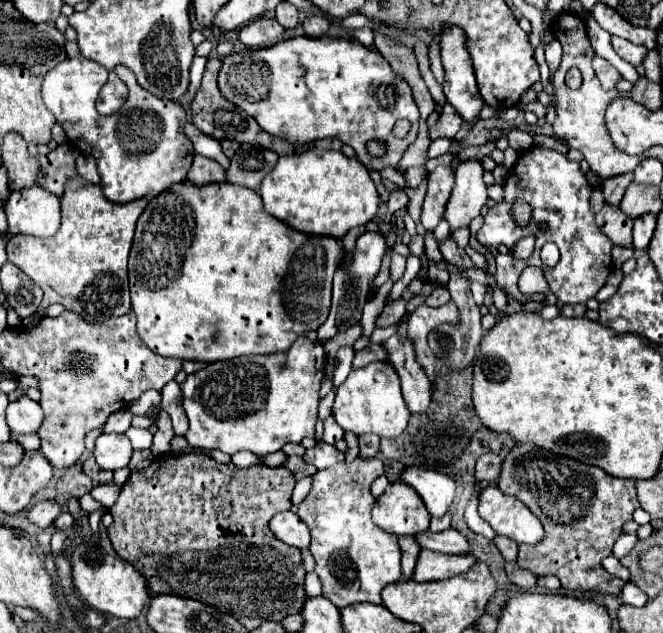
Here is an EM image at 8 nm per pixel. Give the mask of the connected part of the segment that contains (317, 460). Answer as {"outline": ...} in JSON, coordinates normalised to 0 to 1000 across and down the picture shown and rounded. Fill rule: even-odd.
{"outline":[[[478,697],[478,703],[472,709],[463,709],[457,725],[466,735],[475,735],[478,741],[490,741],[490,738],[502,738],[505,731],[520,725],[520,716],[514,716],[511,709],[505,709],[502,703],[493,703],[487,697]]]}

